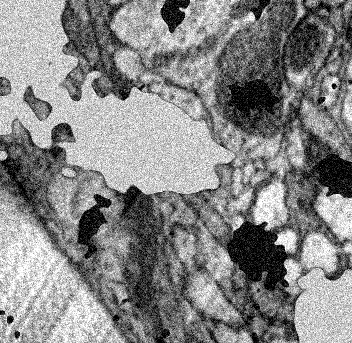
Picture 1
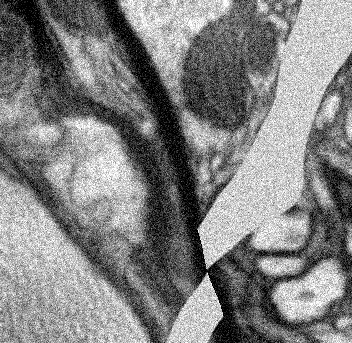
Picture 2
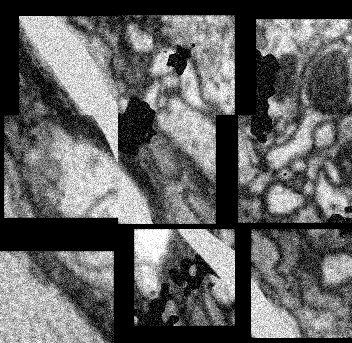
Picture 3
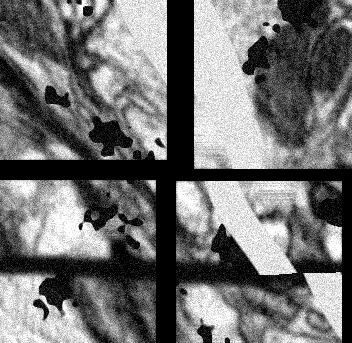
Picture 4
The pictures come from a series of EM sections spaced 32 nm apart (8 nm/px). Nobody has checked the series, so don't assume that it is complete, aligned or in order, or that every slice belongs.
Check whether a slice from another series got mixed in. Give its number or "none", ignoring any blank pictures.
none

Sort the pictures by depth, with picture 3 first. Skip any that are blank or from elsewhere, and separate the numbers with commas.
3, 4, 2, 1

